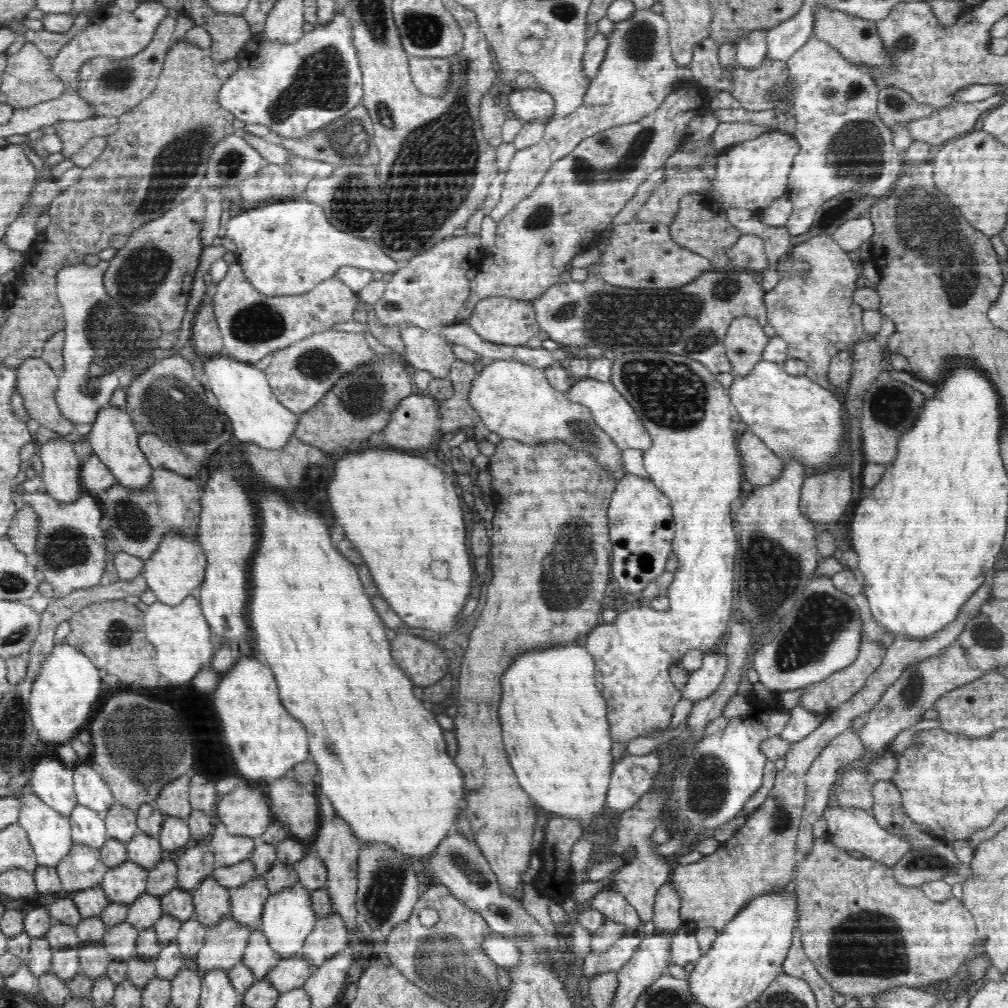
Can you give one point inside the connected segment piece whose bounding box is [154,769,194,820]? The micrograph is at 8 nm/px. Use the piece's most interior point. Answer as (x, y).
(174, 801)

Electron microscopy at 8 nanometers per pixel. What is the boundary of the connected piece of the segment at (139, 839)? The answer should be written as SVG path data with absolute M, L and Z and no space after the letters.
M140 830L127 842L127 858L150 870L162 860L162 845L158 837L142 833Z

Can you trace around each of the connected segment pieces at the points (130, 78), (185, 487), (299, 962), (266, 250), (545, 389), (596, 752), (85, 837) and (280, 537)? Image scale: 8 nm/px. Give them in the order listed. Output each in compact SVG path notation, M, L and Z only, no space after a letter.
M166 15L159 22L154 38L142 52L130 58L90 58L78 74L78 93L80 97L94 105L94 116L119 117L128 109L148 98L156 88L167 50L171 47L172 34L176 28L176 18Z
M153 468L151 482L143 490L126 489L124 486L116 484L99 492L96 499L100 501L100 508L103 510L107 527L112 532L118 548L132 556L148 560L168 534L184 536L187 540L198 538L201 506L200 488L195 479L173 473L170 470Z
M298 952L291 957L282 958L278 966L270 970L266 977L278 992L288 992L294 988L302 988L313 969L314 966Z
M278 200L261 208L246 207L238 216L230 218L226 226L225 236L236 244L236 263L241 266L246 281L256 289L256 292L266 297L304 294L318 283L335 277L342 266L381 273L399 272L396 260L390 258L373 238L365 239L338 230L325 218L320 206L307 200Z
M495 360L487 365L473 378L468 397L468 406L472 406L481 421L490 432L496 432L502 439L520 441L524 444L546 444L546 442L561 442L577 452L586 452L592 456L600 468L614 472L624 468L623 451L596 423L590 409L584 405L572 402L566 398L566 393L556 390L547 379L547 375L539 368L518 361Z
M576 643L575 645L568 645L567 647L557 647L556 649L543 650L540 653L528 653L524 657L520 657L518 661L513 663L511 669L506 670L503 680L503 697L500 698L499 721L501 722L501 737L503 738L503 745L506 750L511 768L514 770L518 782L524 792L528 796L540 804L544 810L554 812L558 816L566 816L569 820L584 820L582 824L590 826L594 820L604 812L604 804L606 804L606 796L608 787L610 786L610 779L612 778L612 770L614 768L612 758L612 737L611 725L607 719L607 705L606 700L600 695L595 684L595 663L585 648L583 643Z
M78 803L69 821L74 843L90 845L99 850L109 838L103 816L86 805Z
M256 485L252 486L253 490L255 490L255 502L260 502L259 510L260 510L260 518L264 518L264 522L262 522L262 536L260 536L260 544L258 544L258 552L256 552L255 557L256 560L252 561L250 566L251 571L251 602L250 602L250 612L251 612L251 622L252 628L255 628L255 636L256 636L256 647L257 652L260 656L264 656L266 660L264 662L268 665L269 668L273 672L275 676L275 680L278 686L279 698L282 702L282 705L286 707L286 710L296 718L297 721L302 722L304 726L306 726L306 732L308 732L308 744L309 744L309 760L313 761L317 765L317 769L319 770L319 775L317 781L320 785L320 792L324 792L328 798L330 798L330 802L334 804L334 808L336 808L335 812L338 812L338 817L340 820L344 820L345 824L348 824L349 830L351 830L353 836L356 836L359 844L361 846L366 846L366 844L378 844L378 842L384 842L384 845L390 844L392 846L392 850L395 850L397 854L401 854L401 856L405 856L405 860L408 860L407 856L412 856L414 860L420 860L420 858L426 858L428 854L436 854L436 850L438 850L438 846L442 844L442 840L444 838L448 838L448 830L450 830L450 826L452 826L452 822L456 820L456 814L460 812L460 810L464 810L466 806L464 806L464 798L466 798L466 779L464 777L464 772L456 765L452 764L452 758L447 753L447 743L443 737L443 729L438 725L436 721L436 716L432 714L432 712L428 712L428 705L422 704L421 700L418 700L413 692L413 685L409 678L406 676L406 673L402 671L402 669L395 663L394 658L391 654L391 642L386 638L386 630L385 624L380 616L377 614L376 609L372 606L372 602L370 601L370 597L366 594L364 590L363 584L359 579L358 567L354 566L348 559L344 558L336 548L331 543L330 540L330 524L328 524L328 520L324 520L324 516L320 516L316 510L297 510L292 506L292 504L286 504L286 501L281 500L281 497L274 496L274 498L268 498L268 492L264 492L264 489L256 489Z

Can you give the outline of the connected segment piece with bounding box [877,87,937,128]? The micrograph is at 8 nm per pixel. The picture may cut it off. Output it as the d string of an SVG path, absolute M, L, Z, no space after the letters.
M881 88L877 102L877 113L881 121L893 128L901 122L910 122L930 116L936 107L920 104L912 95L896 88Z

